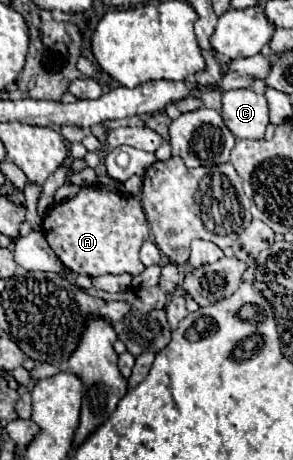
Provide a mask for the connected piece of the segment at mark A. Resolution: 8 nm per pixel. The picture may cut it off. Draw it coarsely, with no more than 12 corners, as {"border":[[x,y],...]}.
{"border":[[82,186],[42,222],[74,276],[136,276],[138,198]]}

